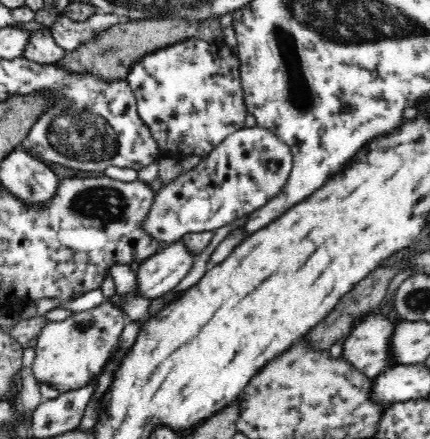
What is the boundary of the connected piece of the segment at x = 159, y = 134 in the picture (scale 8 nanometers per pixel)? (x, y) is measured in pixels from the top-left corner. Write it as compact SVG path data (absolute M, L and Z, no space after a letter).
M189 38L171 48L159 49L143 56L126 77L136 98L137 114L147 126L162 157L179 160L185 166L202 161L223 139L237 129L245 127L248 114L244 103L244 92L240 83L240 58L225 41L223 44L209 44L206 41Z

